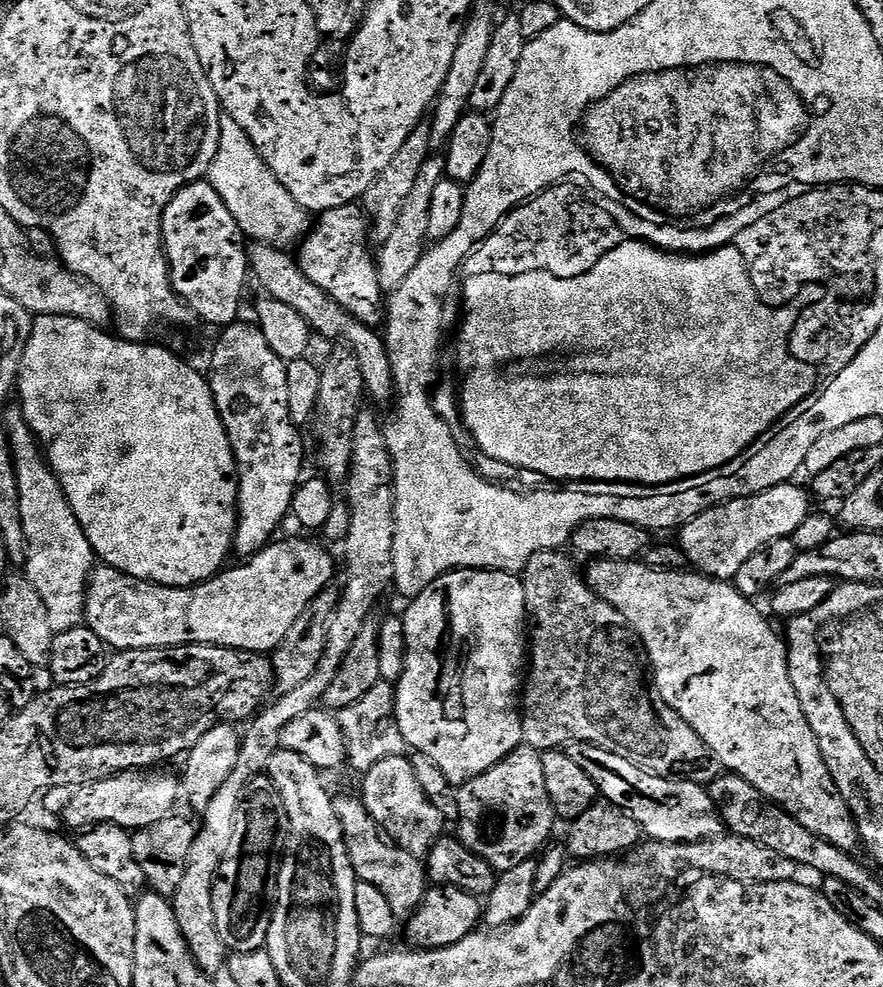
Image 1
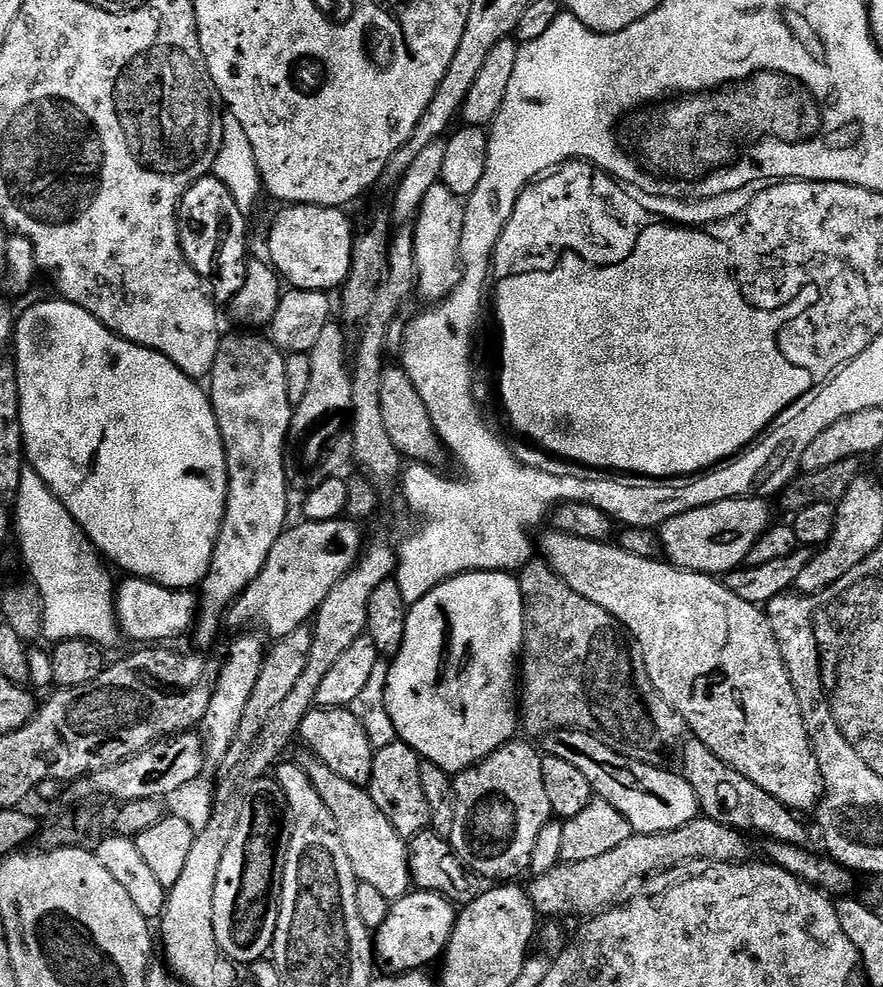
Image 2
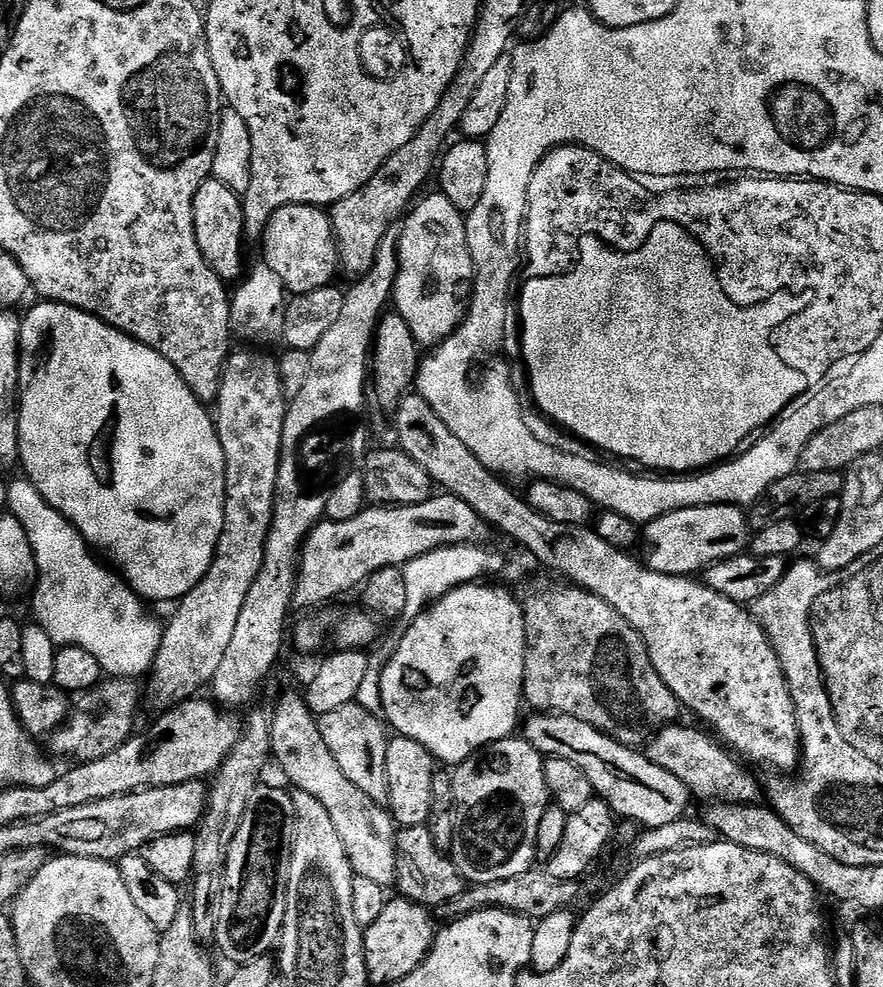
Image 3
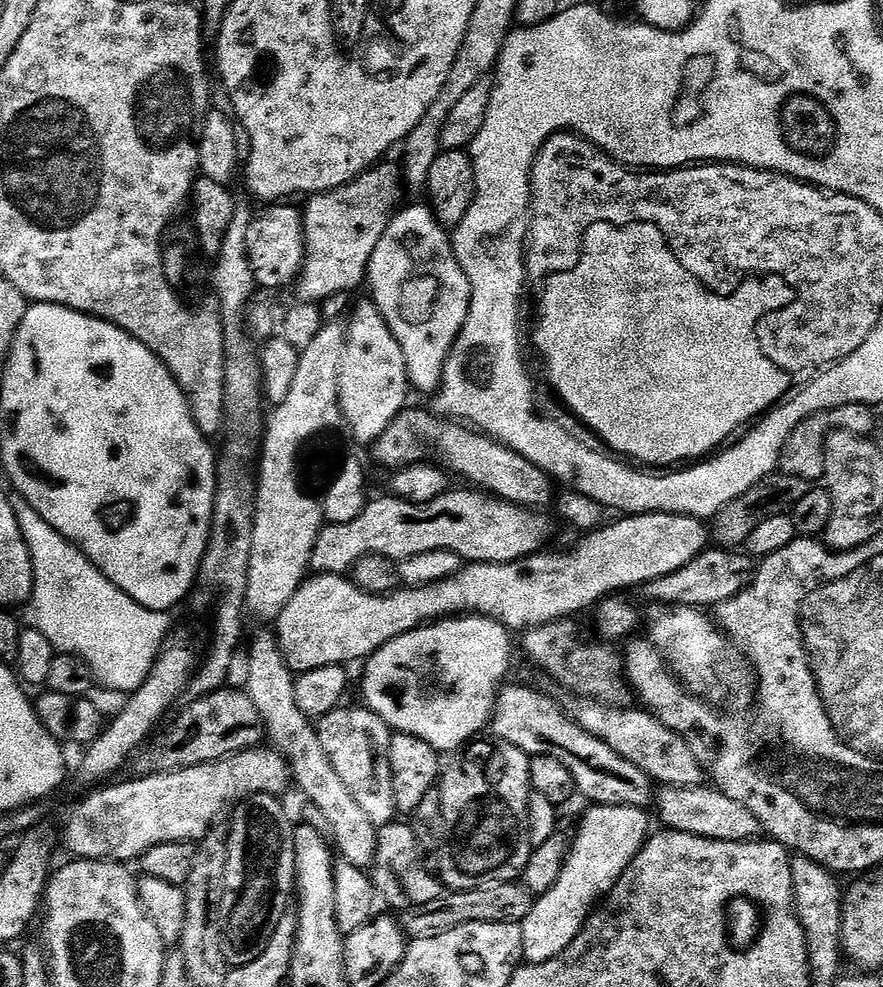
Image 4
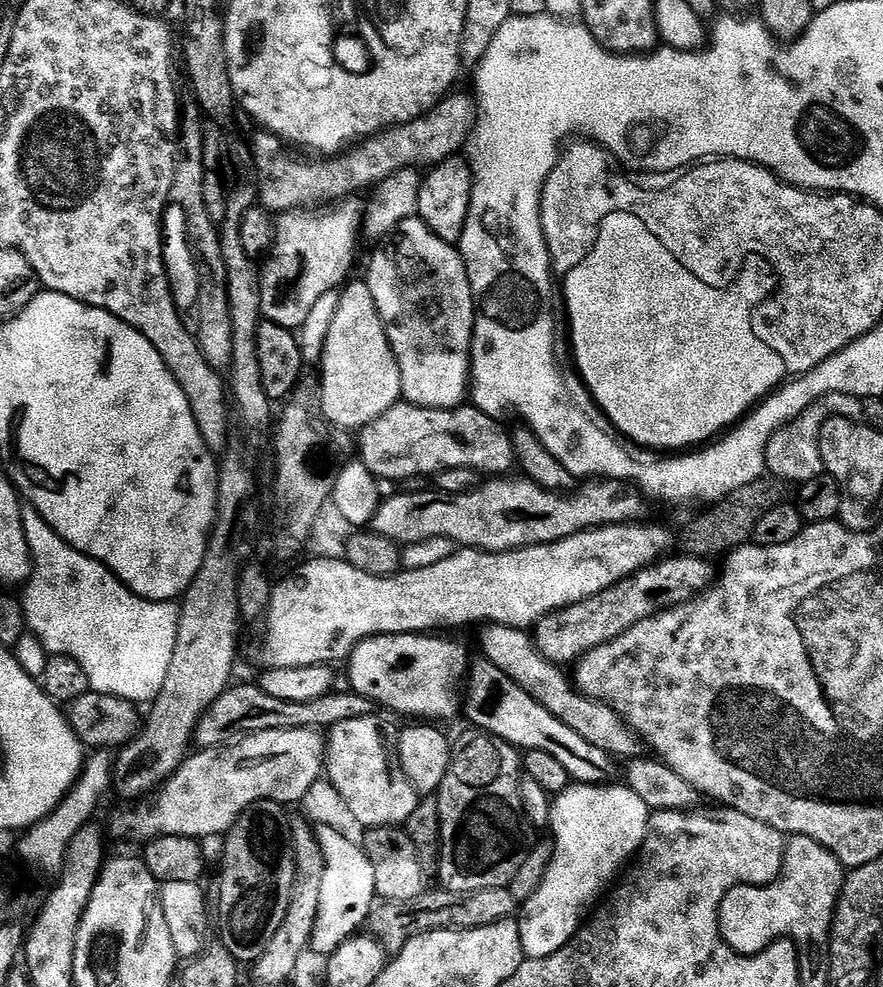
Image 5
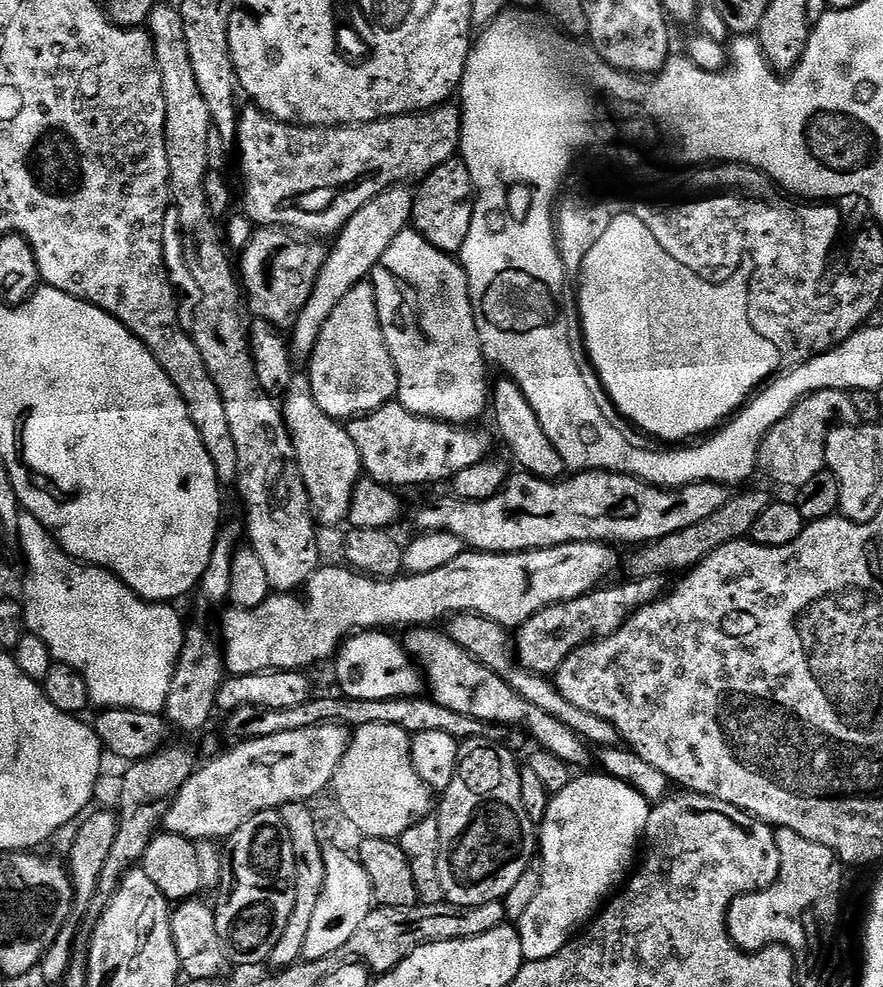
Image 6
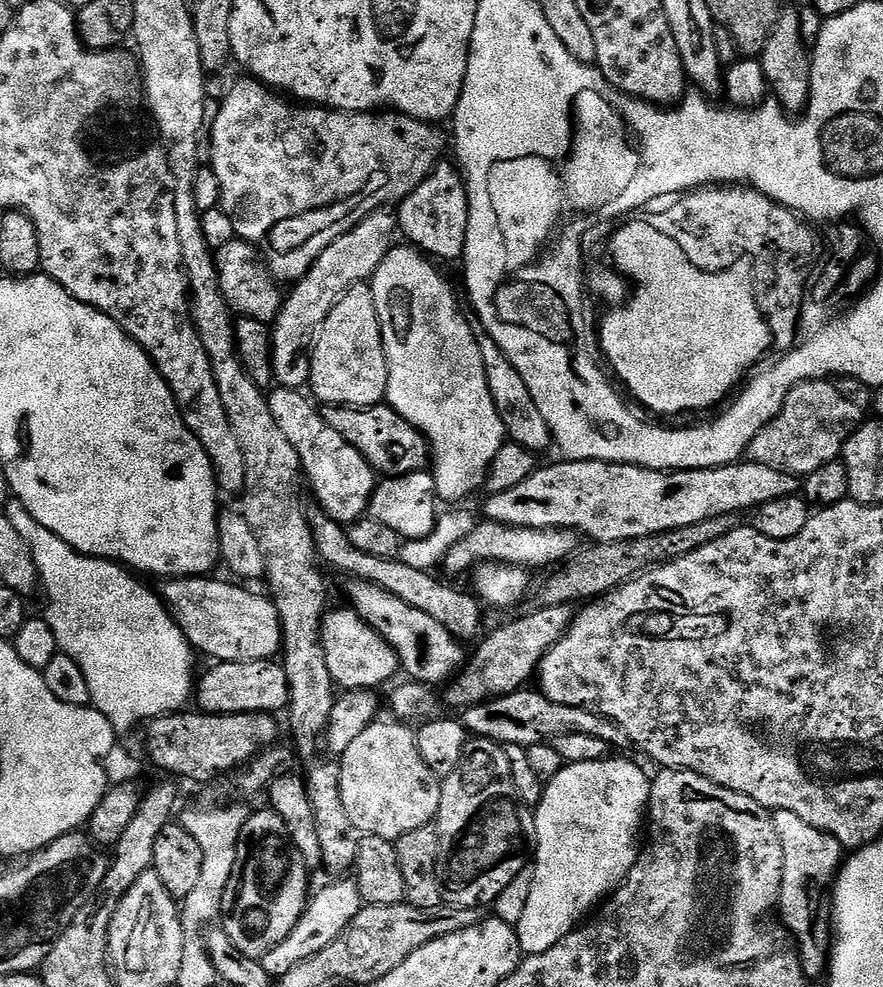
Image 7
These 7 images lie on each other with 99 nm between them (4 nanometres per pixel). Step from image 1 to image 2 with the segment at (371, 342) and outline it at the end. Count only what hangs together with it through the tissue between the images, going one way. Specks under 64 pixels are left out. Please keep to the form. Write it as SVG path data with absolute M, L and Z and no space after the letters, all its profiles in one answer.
M385 367L378 398L382 402L382 419L390 434L390 442L394 442L394 450L398 450L405 461L412 460L408 462L415 462L420 466L440 466L436 464L442 463L444 456L446 460L445 449L436 435L436 429L432 427L430 414L418 390L414 390L414 382L404 367Z

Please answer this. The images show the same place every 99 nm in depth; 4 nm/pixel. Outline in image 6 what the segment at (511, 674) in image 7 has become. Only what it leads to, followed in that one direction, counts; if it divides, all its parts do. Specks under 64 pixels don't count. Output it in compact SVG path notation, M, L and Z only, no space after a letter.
M662 576L641 580L628 578L625 581L625 584L616 584L613 588L593 588L573 600L546 606L526 623L521 624L514 632L516 659L520 661L520 665L532 672L555 674L575 648L614 634L638 609L661 599L666 592L666 580Z

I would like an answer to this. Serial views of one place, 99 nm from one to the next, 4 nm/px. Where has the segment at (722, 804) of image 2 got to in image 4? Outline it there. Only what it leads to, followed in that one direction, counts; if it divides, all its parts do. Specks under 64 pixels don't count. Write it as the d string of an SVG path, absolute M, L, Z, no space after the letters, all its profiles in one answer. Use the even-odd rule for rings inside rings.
M575 694L565 695L562 707L568 717L588 734L594 734L606 742L612 750L626 762L638 766L657 785L670 788L694 788L703 785L706 780L704 768L698 762L691 743L679 736L670 726L666 726L657 716L647 710L633 706L604 704L601 700L591 700ZM640 711L640 712L639 712Z

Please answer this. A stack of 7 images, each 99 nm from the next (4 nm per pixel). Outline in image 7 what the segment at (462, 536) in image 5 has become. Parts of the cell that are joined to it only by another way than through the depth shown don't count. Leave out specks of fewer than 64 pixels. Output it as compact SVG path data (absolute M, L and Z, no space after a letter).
M564 458L561 461L561 464L552 464L549 468L544 468L544 466L537 467L536 472L530 474L530 478L526 478L526 482L518 482L518 486L514 486L514 490L491 493L487 497L489 499L488 505L484 508L485 514L488 515L485 517L491 523L509 524L515 528L571 528L573 532L581 537L587 538L589 536L589 541L605 544L606 542L618 542L619 540L662 534L666 530L674 530L682 526L694 526L694 522L706 522L706 518L714 518L715 516L744 514L747 508L755 510L770 499L770 492L768 492L770 469L766 465L757 462L737 462L735 464L727 464L725 468L699 468L698 470L686 470L685 472L659 472L658 470L650 470L649 468L634 466L633 464L607 464L601 460L569 460Z

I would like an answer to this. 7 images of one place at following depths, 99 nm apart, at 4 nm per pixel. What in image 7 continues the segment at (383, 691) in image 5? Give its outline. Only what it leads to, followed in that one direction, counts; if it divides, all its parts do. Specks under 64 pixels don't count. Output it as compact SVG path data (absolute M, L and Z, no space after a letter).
M343 607L338 609L337 612L332 612L333 610L325 611L320 626L320 637L326 650L326 662L330 666L332 683L344 690L354 688L379 689L379 684L386 683L395 672L398 672L396 652L357 612L352 611L351 607Z

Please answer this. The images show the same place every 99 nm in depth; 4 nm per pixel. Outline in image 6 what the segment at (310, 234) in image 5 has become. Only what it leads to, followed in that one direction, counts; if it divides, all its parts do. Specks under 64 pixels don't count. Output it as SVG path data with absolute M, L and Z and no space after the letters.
M260 226L253 231L250 242L246 242L246 246L239 253L240 260L238 256L238 279L242 285L247 311L249 308L255 319L270 322L281 330L287 329L295 321L302 306L308 301L314 282L324 265L326 248L320 244L323 243L312 238L297 238L291 231L280 226Z

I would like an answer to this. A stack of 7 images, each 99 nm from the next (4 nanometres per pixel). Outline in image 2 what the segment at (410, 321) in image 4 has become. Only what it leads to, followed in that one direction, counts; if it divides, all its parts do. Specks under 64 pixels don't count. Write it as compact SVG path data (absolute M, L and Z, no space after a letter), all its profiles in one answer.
M445 184L430 186L426 198L422 198L420 211L414 219L414 258L416 259L415 291L424 300L444 300L453 295L462 275L460 243L464 229L466 204L455 196Z

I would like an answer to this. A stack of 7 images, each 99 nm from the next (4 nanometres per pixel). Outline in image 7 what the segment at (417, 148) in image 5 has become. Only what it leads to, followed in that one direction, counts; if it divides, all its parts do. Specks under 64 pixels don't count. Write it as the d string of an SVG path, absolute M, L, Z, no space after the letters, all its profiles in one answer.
M255 78L240 80L224 96L224 105L215 109L210 120L210 140L212 136L212 161L210 167L218 176L218 186L221 187L219 207L223 208L232 218L232 225L236 236L249 244L257 246L264 244L268 247L266 251L266 263L277 281L295 282L301 280L308 273L308 267L317 260L342 234L350 231L362 218L366 218L371 212L381 211L385 206L399 205L400 201L423 182L427 176L441 163L444 152L444 136L439 132L435 123L427 120L416 120L412 116L403 116L400 112L391 110L377 110L374 112L339 112L337 108L326 108L323 106L301 106L291 99L285 98L275 90L269 90Z

